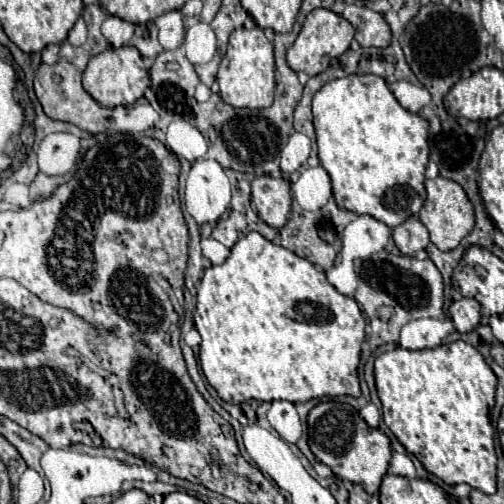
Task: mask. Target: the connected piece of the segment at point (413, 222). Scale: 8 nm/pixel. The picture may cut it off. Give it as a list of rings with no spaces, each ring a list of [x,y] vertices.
[[[417,216],[407,218],[403,224],[393,228],[393,240],[401,254],[415,256],[419,250],[425,250],[429,244],[429,232]]]

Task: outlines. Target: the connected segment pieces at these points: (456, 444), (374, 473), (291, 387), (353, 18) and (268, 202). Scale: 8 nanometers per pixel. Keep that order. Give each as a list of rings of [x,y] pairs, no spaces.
[[[457,340],[433,350],[405,350],[397,346],[375,360],[375,384],[387,428],[397,436],[405,450],[425,466],[427,472],[451,486],[465,482],[475,490],[495,494],[495,429],[489,420],[489,412],[495,404],[497,376],[471,344]]]
[[[333,400],[321,402],[309,412],[309,448],[319,462],[333,470],[335,476],[363,486],[369,494],[379,492],[391,460],[389,438],[383,432],[369,428],[349,406],[341,406]]]
[[[259,232],[245,234],[221,266],[205,270],[197,292],[195,328],[203,338],[199,344],[201,370],[225,402],[289,400],[297,404],[323,396],[361,396],[357,366],[365,340],[365,318],[357,302],[339,294],[309,260],[265,240]]]
[[[349,4],[343,10],[343,18],[353,24],[355,40],[363,48],[369,48],[369,46],[385,48],[391,42],[391,30],[389,30],[389,24],[385,22],[383,14],[373,12],[365,6]]]
[[[269,174],[257,176],[251,182],[251,198],[257,206],[257,214],[271,228],[283,228],[291,212],[291,184],[283,178]]]

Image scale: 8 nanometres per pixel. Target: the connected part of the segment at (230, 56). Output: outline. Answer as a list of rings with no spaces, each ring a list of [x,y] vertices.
[[[239,28],[231,34],[227,54],[223,56],[217,72],[219,94],[223,102],[235,108],[269,108],[275,92],[275,62],[273,44],[265,38],[261,28]]]

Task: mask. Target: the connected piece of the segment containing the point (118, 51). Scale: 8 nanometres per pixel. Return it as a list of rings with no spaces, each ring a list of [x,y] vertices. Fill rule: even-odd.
[[[133,46],[123,48],[107,48],[105,52],[93,56],[87,64],[87,70],[83,74],[83,88],[101,104],[103,108],[115,108],[115,106],[129,106],[135,100],[139,100],[149,86],[149,74],[141,66],[141,54]]]

